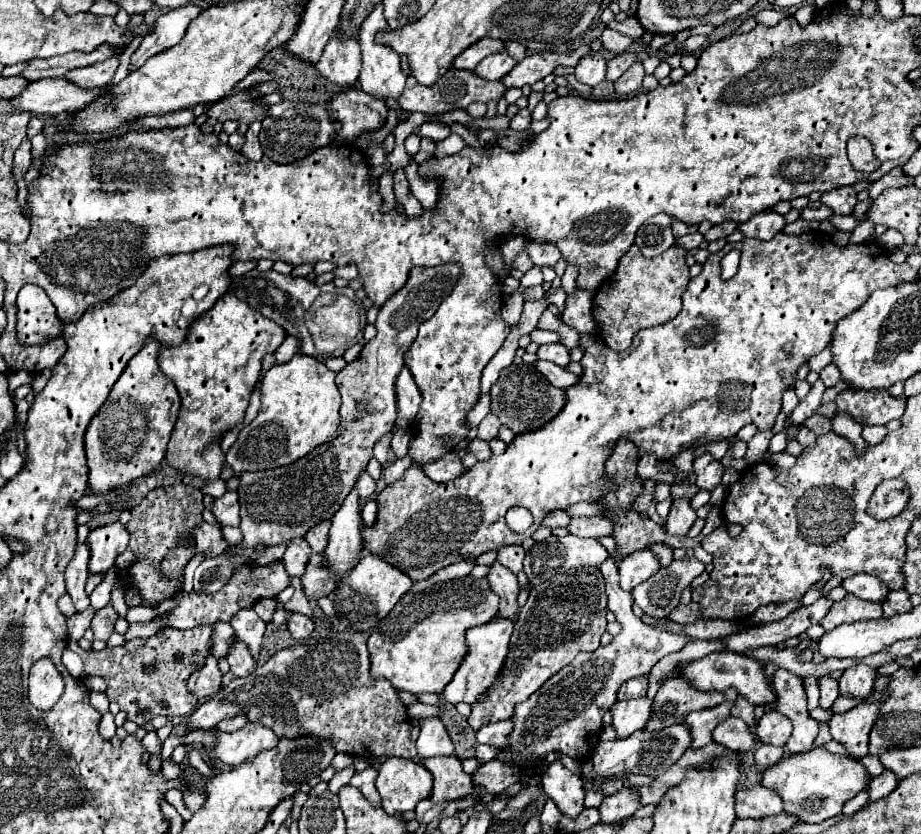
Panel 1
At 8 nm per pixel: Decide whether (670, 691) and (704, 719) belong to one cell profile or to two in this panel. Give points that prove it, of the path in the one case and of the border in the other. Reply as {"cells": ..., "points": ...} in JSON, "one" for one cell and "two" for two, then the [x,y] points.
{"cells":"two","points":[[682,724],[683,720],[687,717],[687,714],[691,714],[691,712],[707,708],[714,708],[715,706],[722,704],[723,702],[733,703]]}

